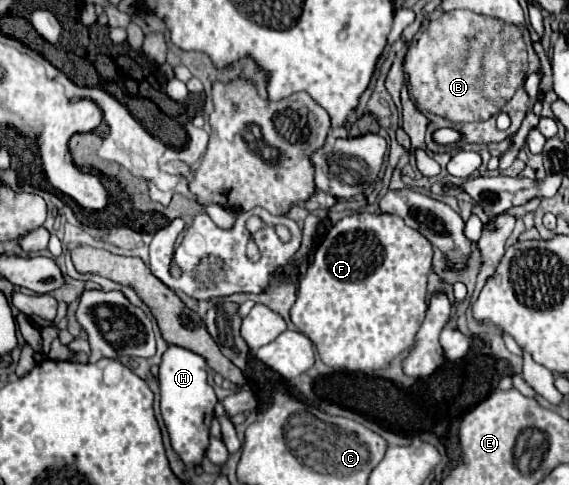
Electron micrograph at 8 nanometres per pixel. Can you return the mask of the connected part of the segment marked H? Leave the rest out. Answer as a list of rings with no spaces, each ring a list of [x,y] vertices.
[[[171,345],[159,365],[159,387],[161,387],[161,415],[171,439],[173,451],[187,467],[201,465],[209,445],[209,425],[213,419],[213,407],[217,395],[207,383],[207,363],[201,355],[191,353],[183,347]]]

